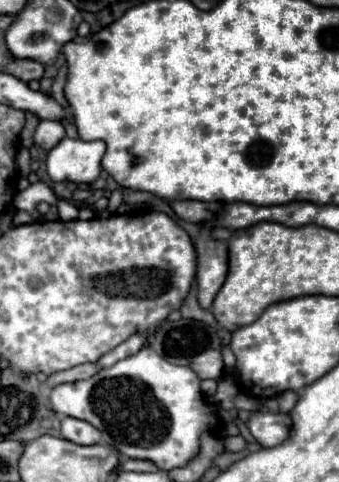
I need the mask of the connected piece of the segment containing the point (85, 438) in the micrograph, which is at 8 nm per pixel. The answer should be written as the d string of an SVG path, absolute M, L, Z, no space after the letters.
M63 417L61 437L73 443L79 443L79 445L95 445L101 441L101 433L91 423L85 423L73 417Z

